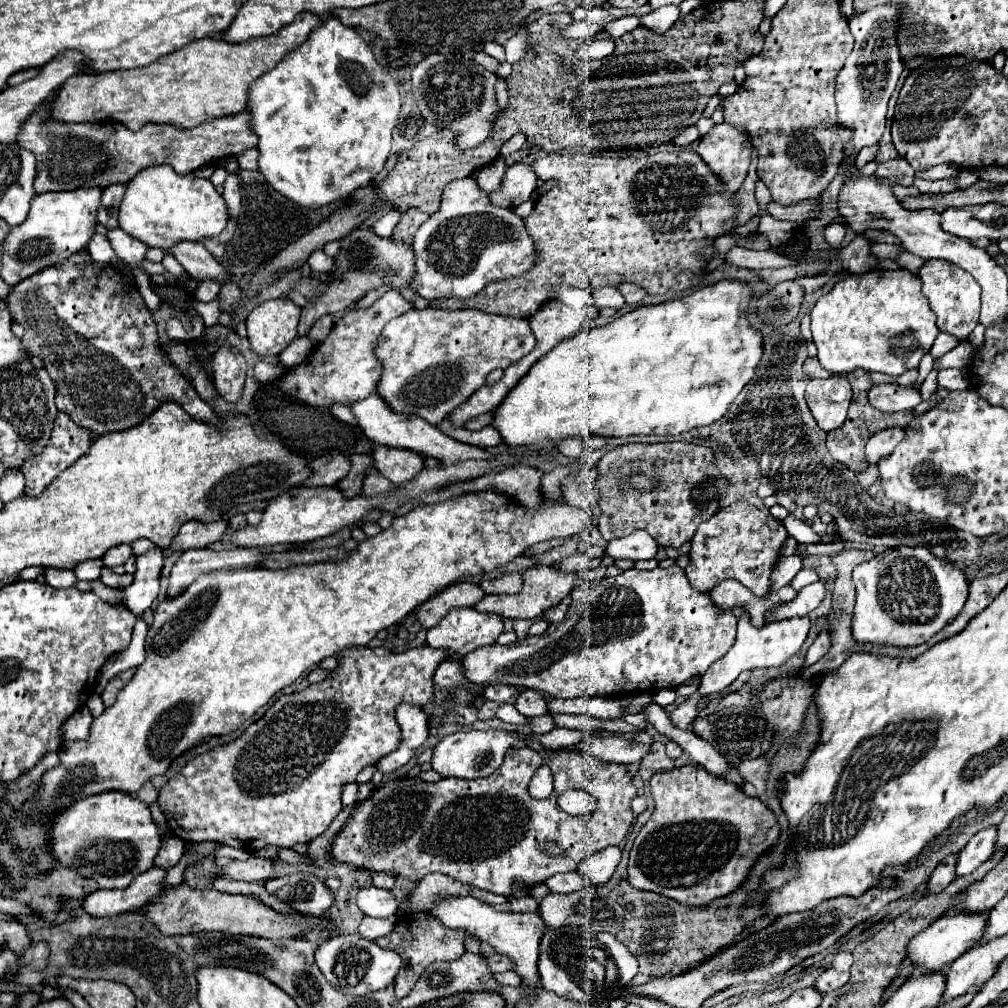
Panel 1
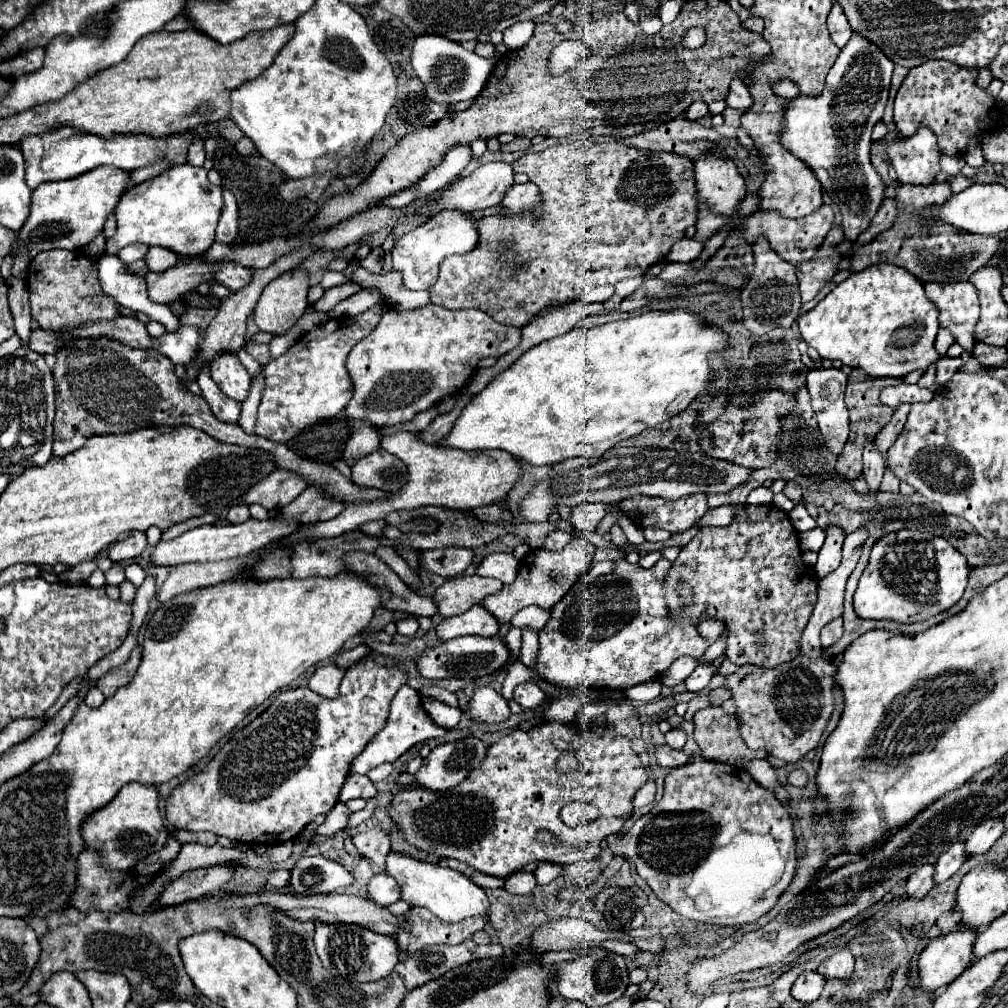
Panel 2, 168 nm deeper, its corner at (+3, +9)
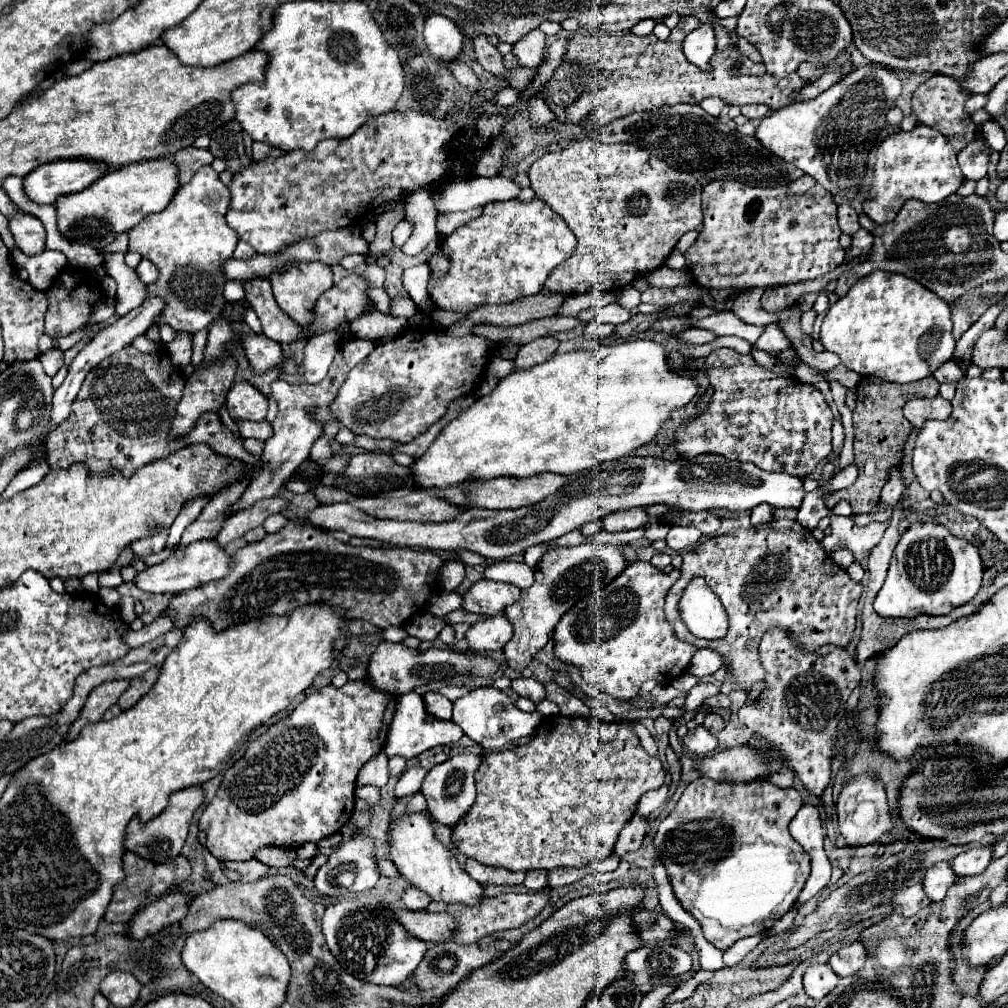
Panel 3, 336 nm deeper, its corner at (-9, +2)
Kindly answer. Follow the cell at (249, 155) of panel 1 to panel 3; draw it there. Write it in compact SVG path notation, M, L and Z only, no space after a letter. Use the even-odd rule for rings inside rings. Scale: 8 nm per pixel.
M254 142L252 146L252 158L256 162L262 162L264 158L270 158L270 156L280 156L282 152L280 150L272 150L272 146L264 146L262 142Z

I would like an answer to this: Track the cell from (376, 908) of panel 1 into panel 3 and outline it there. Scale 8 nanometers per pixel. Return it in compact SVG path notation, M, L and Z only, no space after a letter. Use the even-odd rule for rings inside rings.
M410 886L410 888L404 890L404 894L400 898L400 904L408 910L424 910L430 904L430 900L422 890L416 890L416 888Z

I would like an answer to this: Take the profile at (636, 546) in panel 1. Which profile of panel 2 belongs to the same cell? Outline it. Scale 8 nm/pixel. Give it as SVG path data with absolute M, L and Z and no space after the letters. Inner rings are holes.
M646 527L644 535L646 535L646 541L666 541L672 537L672 533L668 533L664 529L656 529L656 527Z

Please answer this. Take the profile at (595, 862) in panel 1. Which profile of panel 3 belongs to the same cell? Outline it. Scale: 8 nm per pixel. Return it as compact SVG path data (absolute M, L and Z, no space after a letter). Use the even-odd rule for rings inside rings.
M410 814L400 818L392 830L392 844L390 844L390 860L396 864L398 872L418 890L426 892L434 902L446 904L466 904L466 906L480 906L484 900L484 888L476 880L468 878L462 870L454 854L436 840L428 814Z

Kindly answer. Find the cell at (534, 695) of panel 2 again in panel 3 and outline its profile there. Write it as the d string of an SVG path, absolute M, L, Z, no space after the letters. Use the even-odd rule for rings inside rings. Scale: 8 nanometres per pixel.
M518 678L512 682L512 690L518 694L518 696L524 696L524 698L530 698L534 704L542 702L546 698L546 690L544 686L538 682L538 680L530 680L530 678Z

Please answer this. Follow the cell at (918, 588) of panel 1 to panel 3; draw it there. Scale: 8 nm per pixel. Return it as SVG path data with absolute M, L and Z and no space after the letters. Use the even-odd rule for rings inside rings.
M916 522L902 534L894 550L884 586L874 600L874 610L882 618L950 614L956 606L970 602L978 594L982 586L982 574L982 558L970 542L952 536L940 524Z

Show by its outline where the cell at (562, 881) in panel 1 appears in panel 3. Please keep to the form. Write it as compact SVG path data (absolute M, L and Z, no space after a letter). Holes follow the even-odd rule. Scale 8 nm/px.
M470 858L464 864L464 872L480 884L494 884L494 886L502 886L502 884L514 886L514 884L522 884L526 878L526 872L510 872L496 866L484 866Z

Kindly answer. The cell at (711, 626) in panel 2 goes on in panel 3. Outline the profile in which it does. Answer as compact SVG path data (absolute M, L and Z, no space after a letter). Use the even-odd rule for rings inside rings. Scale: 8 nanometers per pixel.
M702 648L694 654L692 668L688 668L688 672L698 678L704 678L708 674L714 674L720 666L722 666L722 656L712 648Z

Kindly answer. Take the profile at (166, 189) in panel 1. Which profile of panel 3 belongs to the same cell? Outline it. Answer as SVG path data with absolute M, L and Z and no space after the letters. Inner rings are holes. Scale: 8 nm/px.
M202 166L188 184L180 186L170 200L170 204L156 214L146 216L140 224L136 224L128 236L130 236L130 246L128 252L140 252L142 258L148 258L160 268L160 280L156 284L148 286L148 296L150 294L160 294L168 306L158 322L170 324L174 330L188 330L188 332L198 332L202 328L208 328L212 320L220 316L220 310L224 306L224 278L218 274L218 264L232 258L232 252L236 248L238 236L232 232L232 228L226 222L226 212L230 208L230 190L224 186L218 178L218 174L212 170L212 166Z

